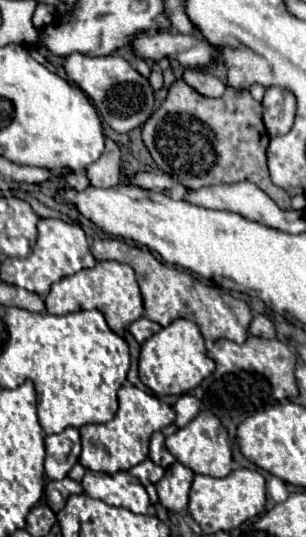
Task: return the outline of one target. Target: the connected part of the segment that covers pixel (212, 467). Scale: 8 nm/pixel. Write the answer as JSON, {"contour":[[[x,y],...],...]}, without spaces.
{"contour":[[[199,412],[187,426],[179,428],[175,434],[171,434],[165,440],[167,450],[187,468],[191,468],[195,474],[207,474],[213,478],[223,478],[231,472],[231,448],[227,440],[227,430],[219,422],[217,416],[211,412]]]}

